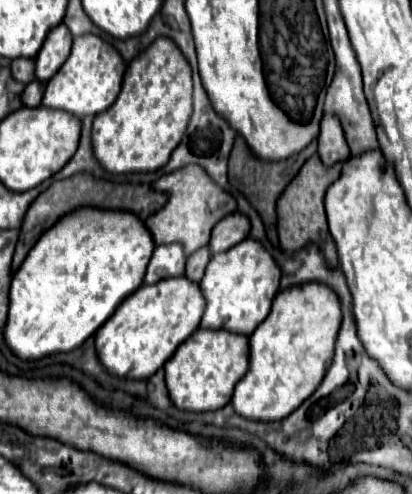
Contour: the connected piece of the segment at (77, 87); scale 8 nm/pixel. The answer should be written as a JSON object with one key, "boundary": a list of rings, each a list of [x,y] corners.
{"boundary":[[[98,36],[74,38],[68,60],[46,84],[42,106],[54,108],[54,110],[64,110],[76,118],[96,116],[96,114],[108,110],[114,104],[114,100],[118,98],[124,70],[126,70],[126,64],[122,62],[120,54],[110,44],[100,40]]]}

